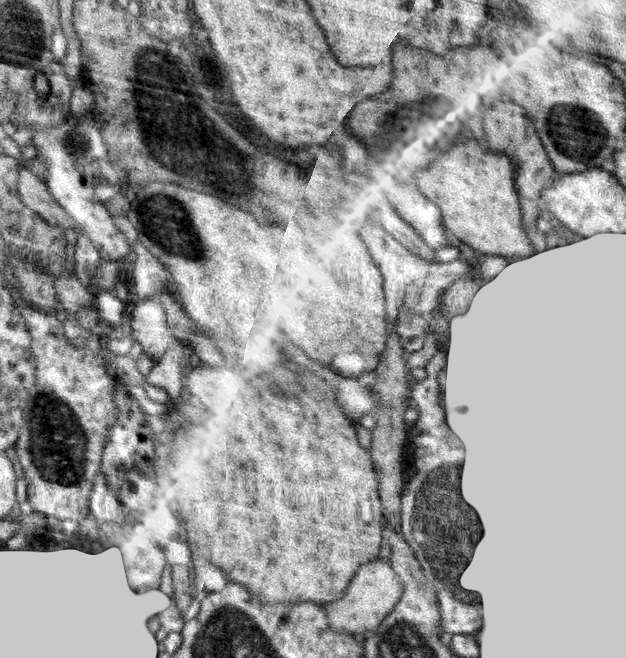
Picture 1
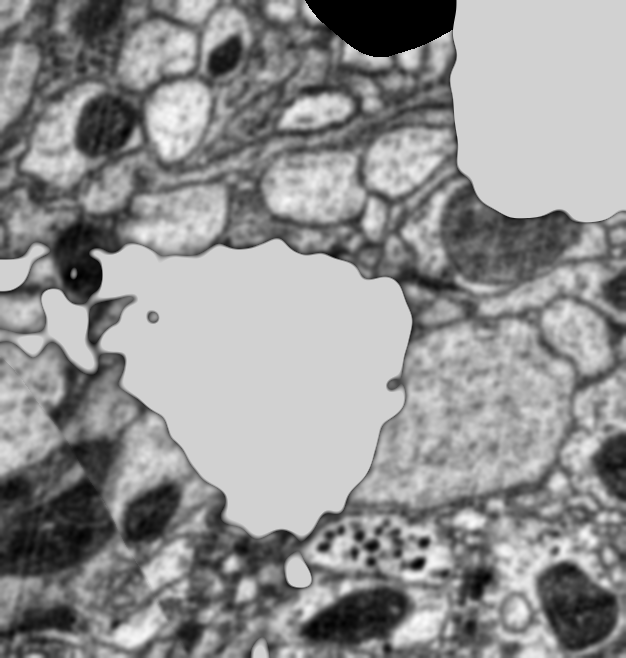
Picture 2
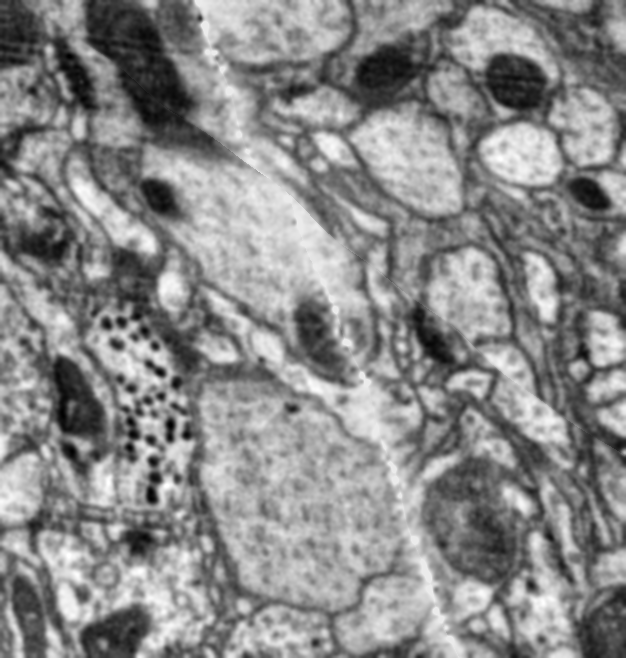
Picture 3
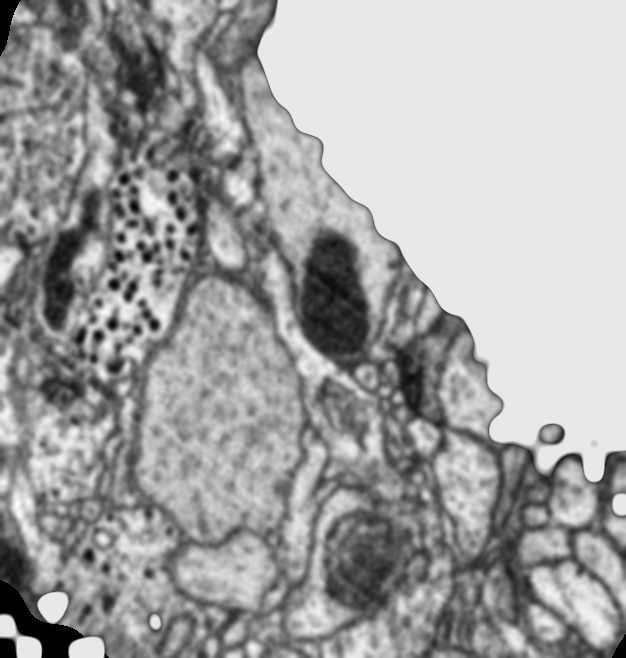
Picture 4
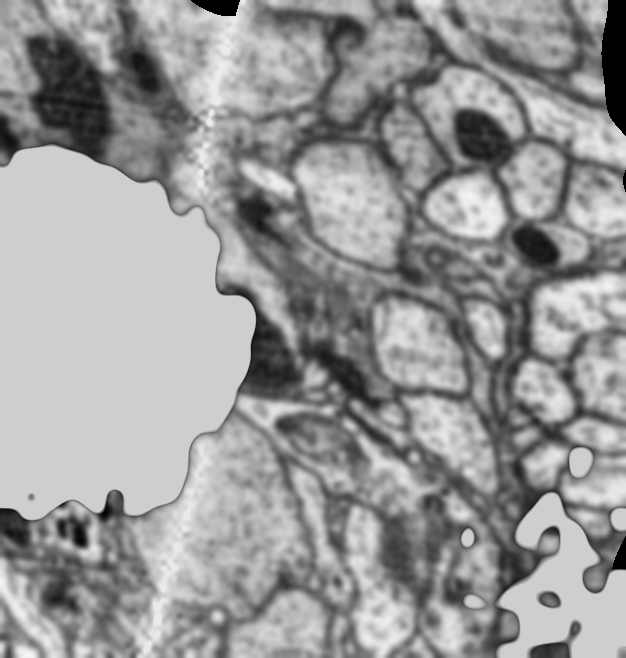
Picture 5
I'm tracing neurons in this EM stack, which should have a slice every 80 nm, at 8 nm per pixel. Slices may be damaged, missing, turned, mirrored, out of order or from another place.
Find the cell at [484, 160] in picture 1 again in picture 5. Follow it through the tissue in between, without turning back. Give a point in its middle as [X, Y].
[346, 189]

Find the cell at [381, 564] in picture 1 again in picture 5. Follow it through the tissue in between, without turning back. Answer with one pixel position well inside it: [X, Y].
[292, 633]

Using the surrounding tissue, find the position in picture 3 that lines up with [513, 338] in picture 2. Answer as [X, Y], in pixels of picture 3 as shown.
[379, 547]

